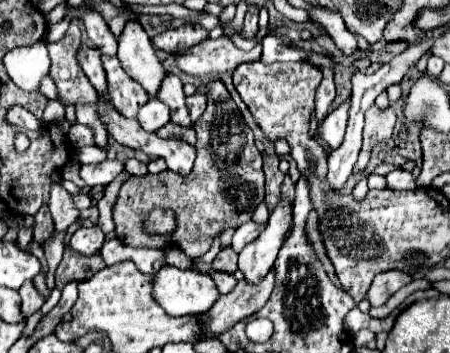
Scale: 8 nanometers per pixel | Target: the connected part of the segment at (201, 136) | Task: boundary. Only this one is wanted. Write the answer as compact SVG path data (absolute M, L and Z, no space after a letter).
M216 79L206 85L208 107L204 115L194 123L198 135L196 141L196 163L190 175L182 177L170 171L160 175L130 177L112 207L116 235L124 245L130 247L166 247L168 239L146 235L142 221L154 207L174 209L178 215L178 229L172 235L174 243L192 259L200 259L212 245L214 237L228 227L240 227L252 219L258 203L264 201L264 173L262 173L262 155L254 145L252 129L244 123L236 103L230 99L230 93L222 80Z

